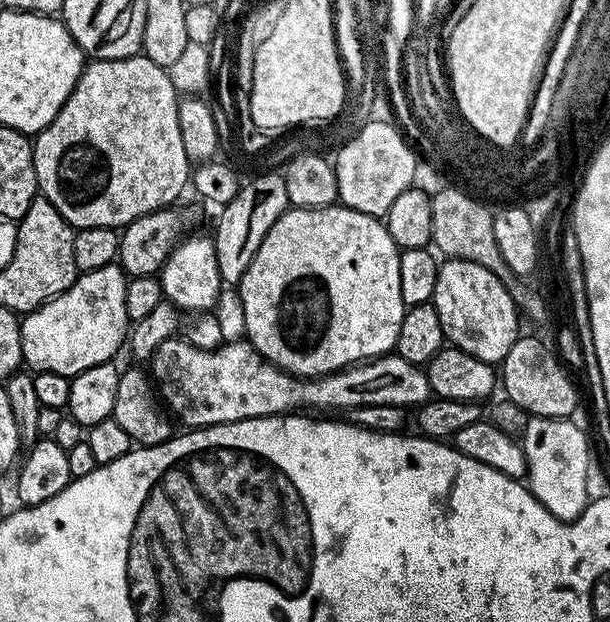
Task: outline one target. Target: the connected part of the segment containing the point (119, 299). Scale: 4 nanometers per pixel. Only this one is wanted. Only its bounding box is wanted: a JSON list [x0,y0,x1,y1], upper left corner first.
[20,263,131,379]

